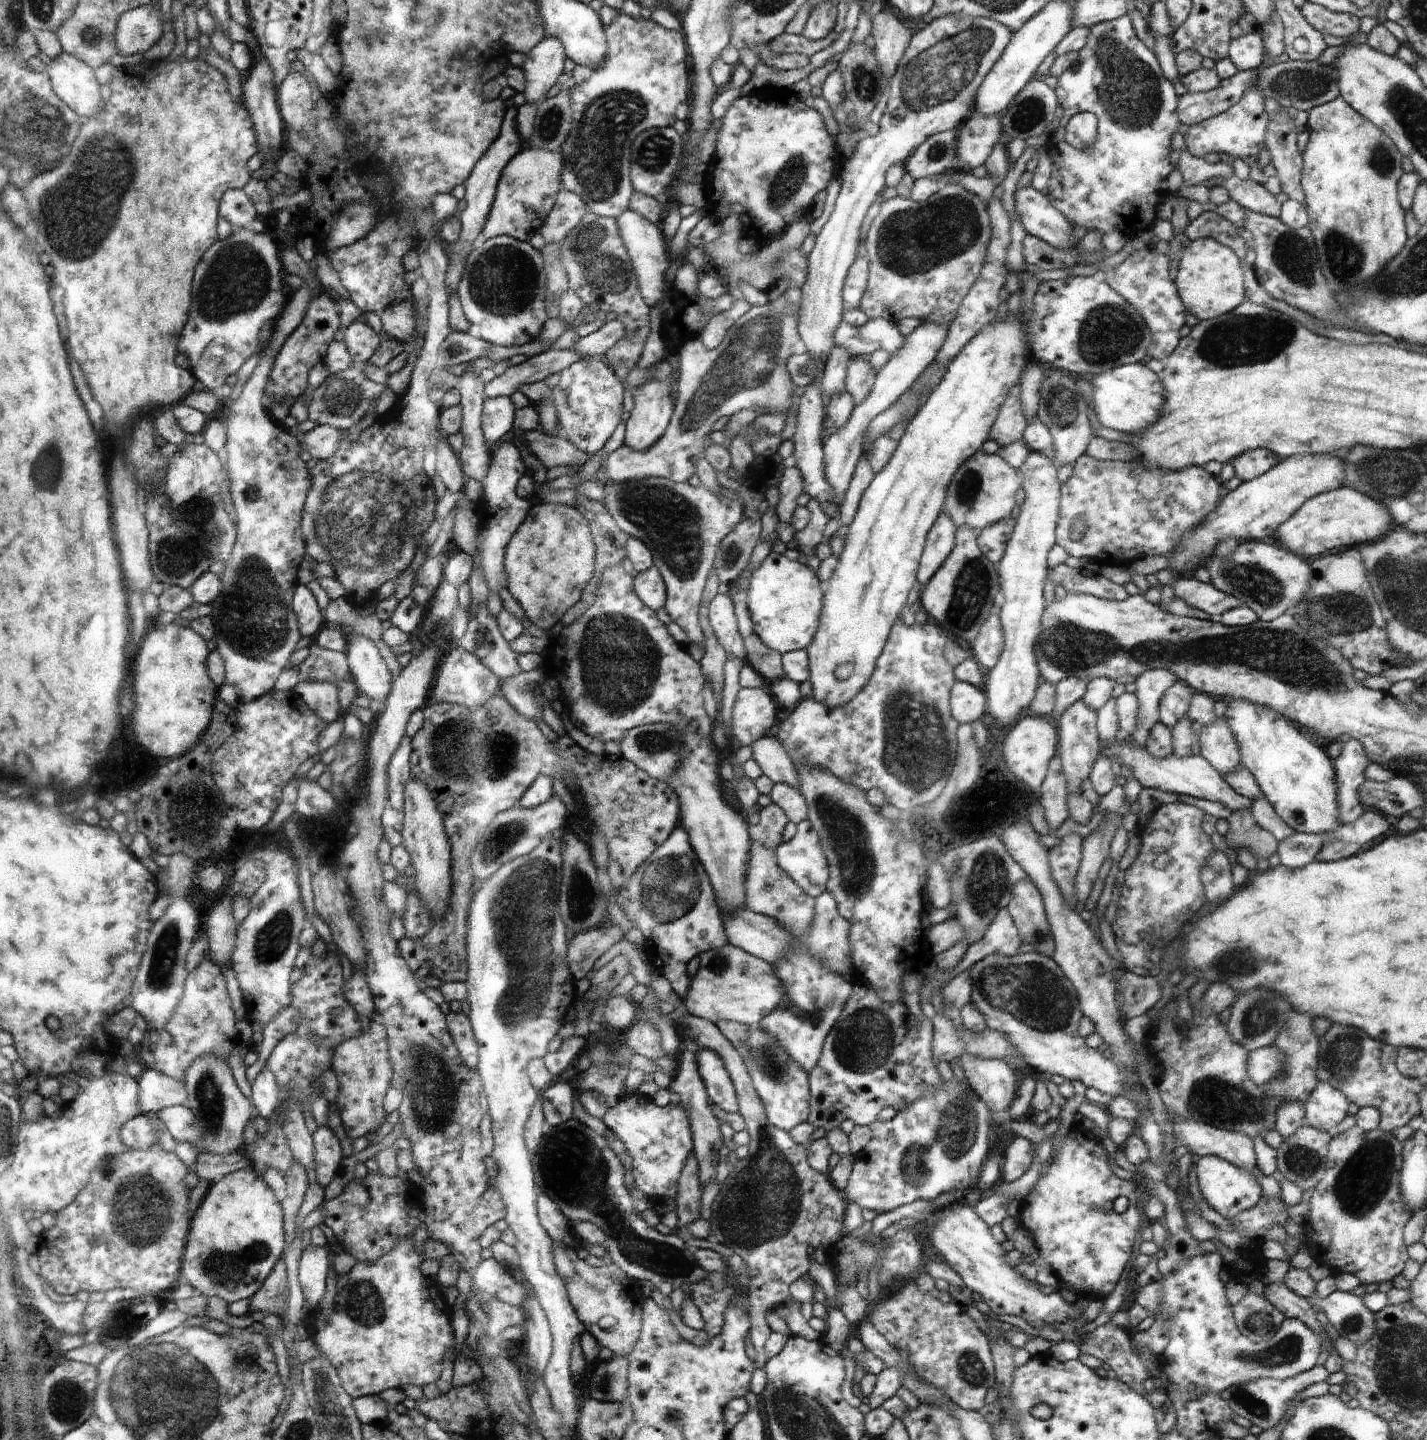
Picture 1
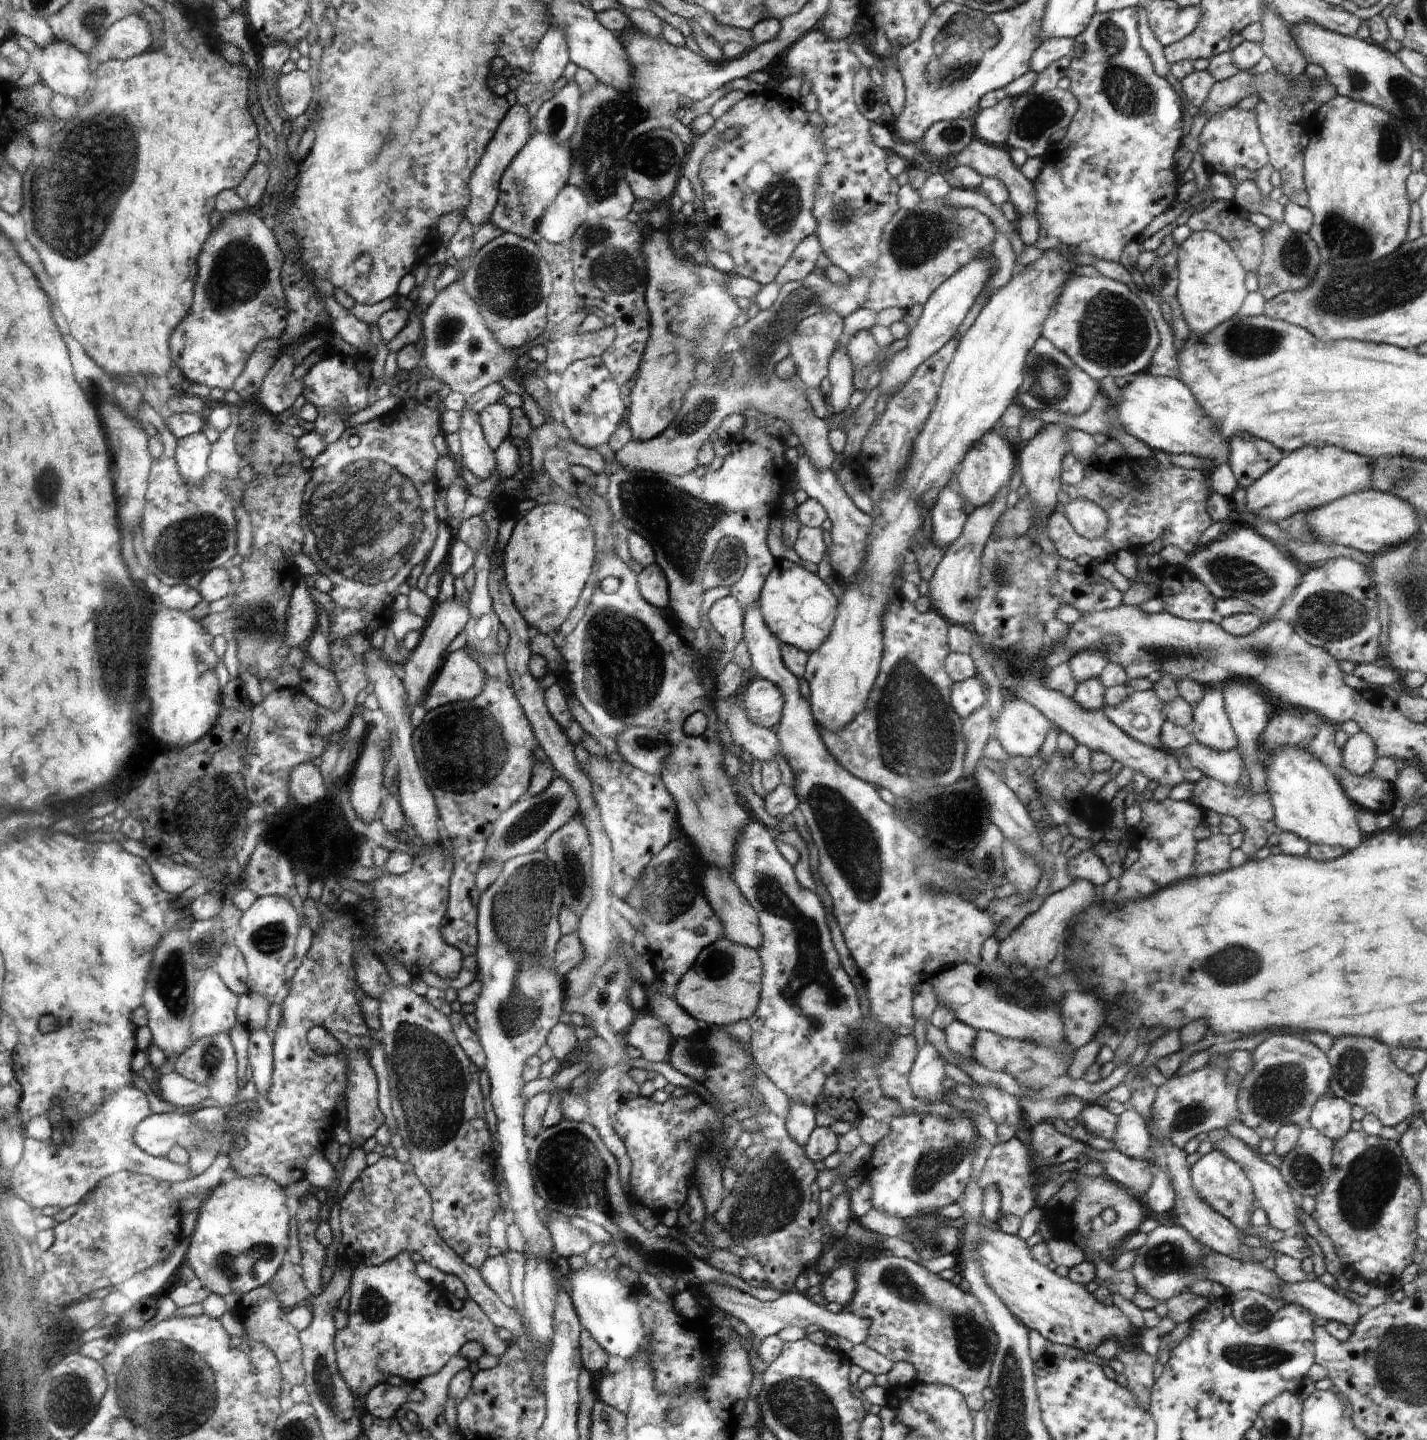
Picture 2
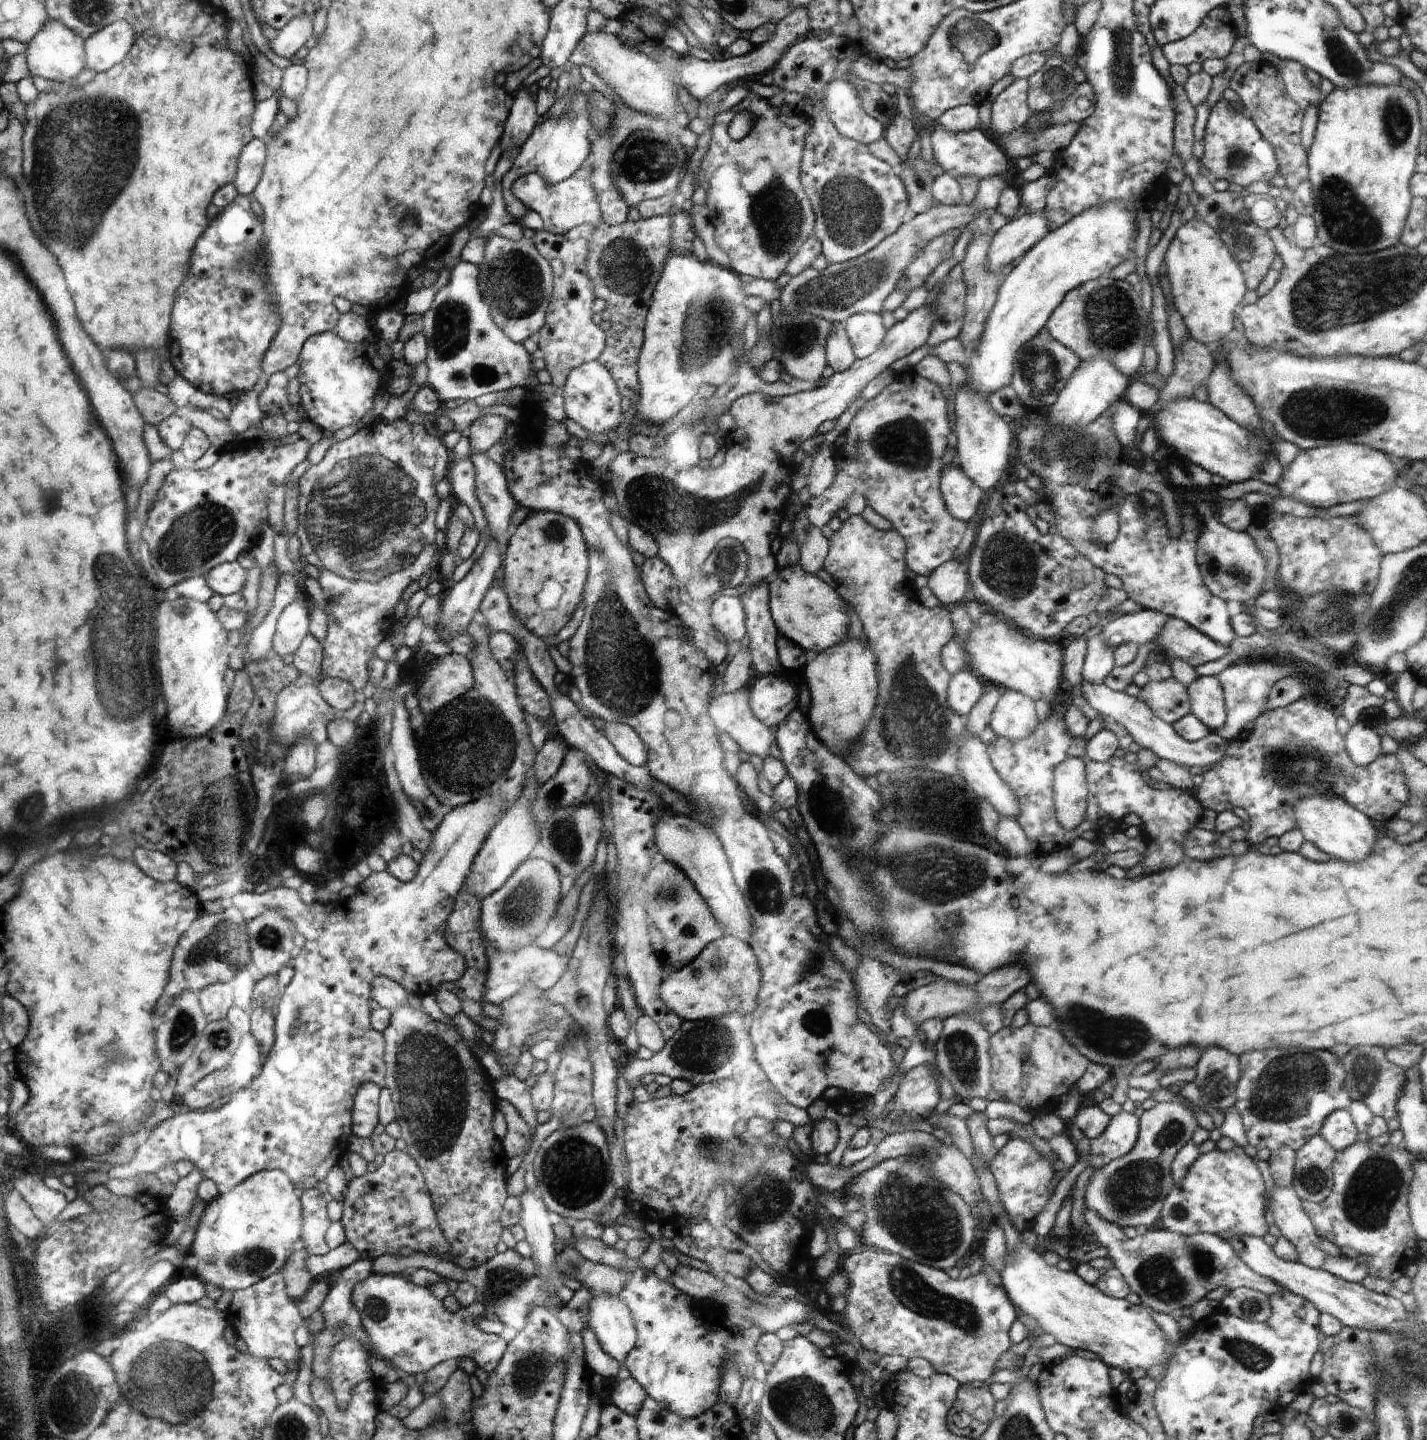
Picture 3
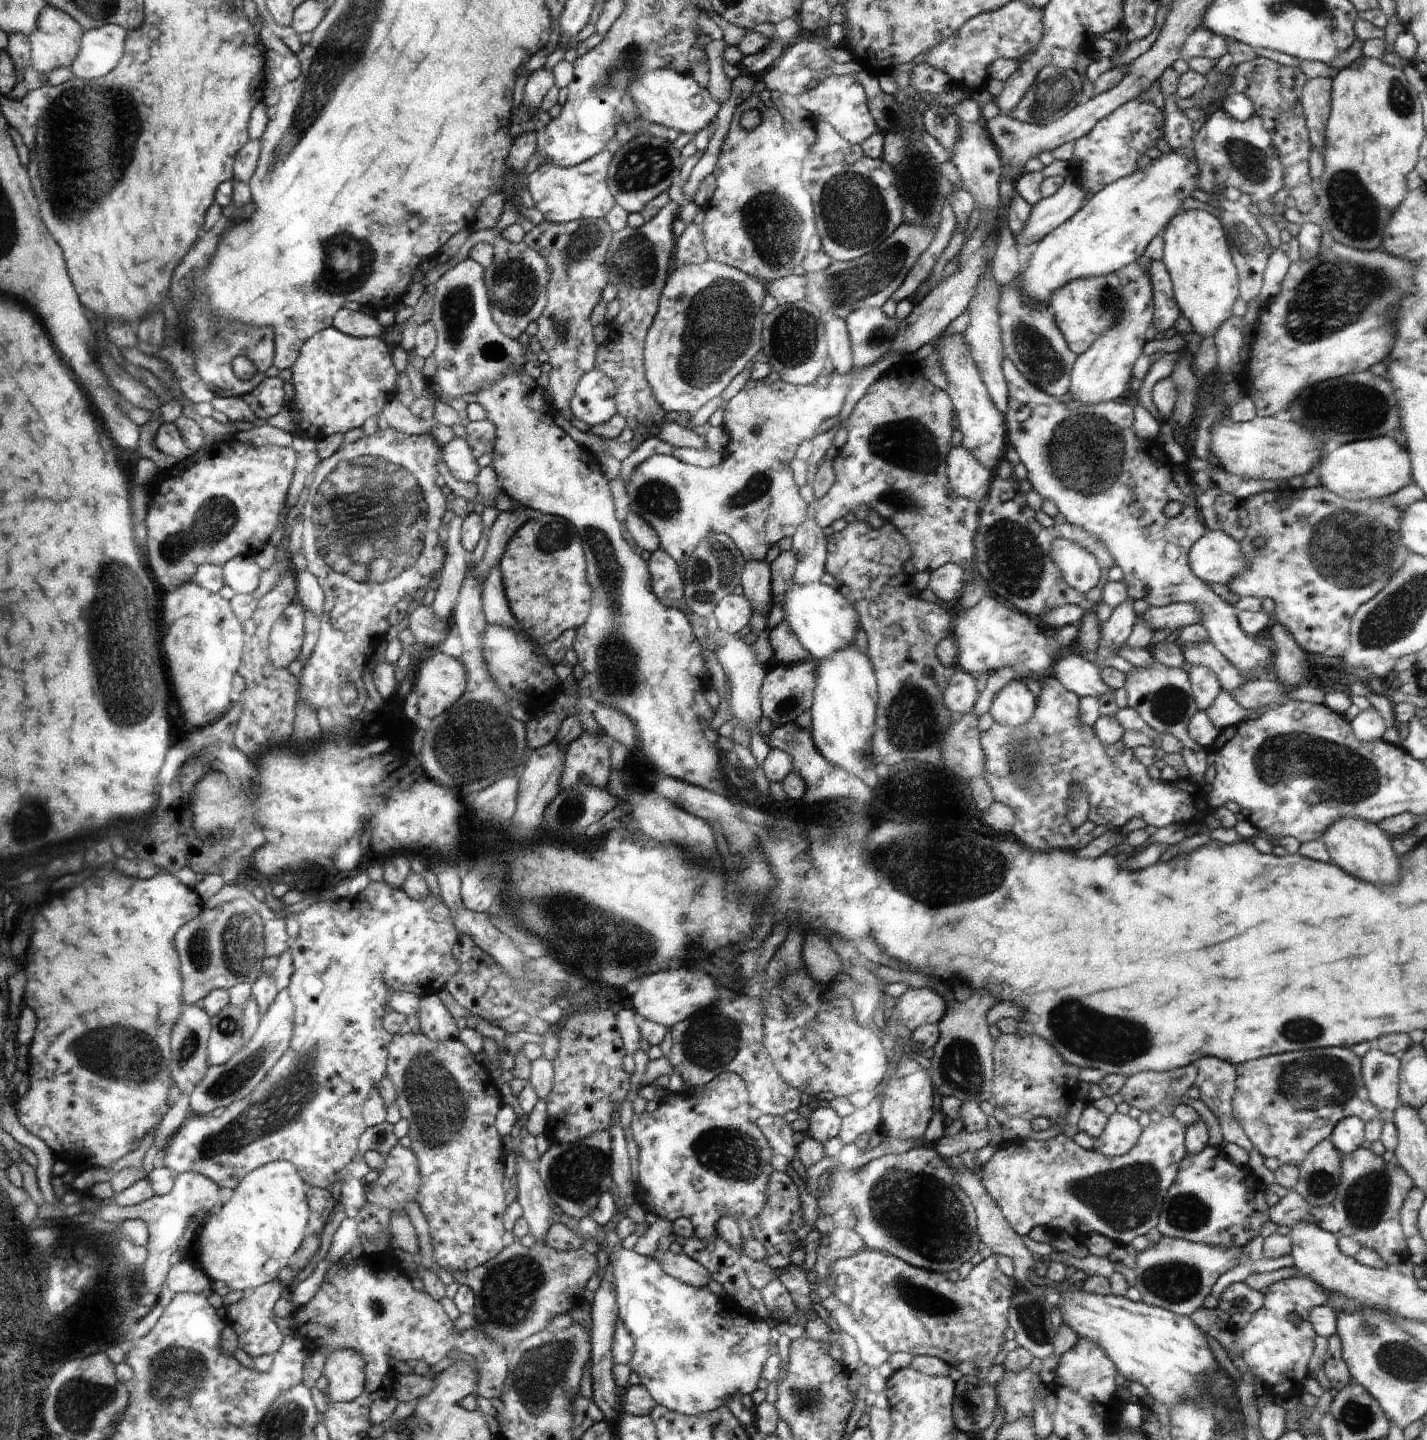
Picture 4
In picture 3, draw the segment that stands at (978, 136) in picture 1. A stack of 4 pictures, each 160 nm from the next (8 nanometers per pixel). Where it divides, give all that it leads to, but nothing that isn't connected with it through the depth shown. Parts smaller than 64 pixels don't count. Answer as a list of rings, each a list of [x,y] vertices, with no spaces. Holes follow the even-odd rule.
[[[1014,79],[1010,86],[998,94],[992,104],[991,117],[994,133],[1009,133],[1016,127],[1024,127],[1031,110],[1027,105],[1027,79]]]

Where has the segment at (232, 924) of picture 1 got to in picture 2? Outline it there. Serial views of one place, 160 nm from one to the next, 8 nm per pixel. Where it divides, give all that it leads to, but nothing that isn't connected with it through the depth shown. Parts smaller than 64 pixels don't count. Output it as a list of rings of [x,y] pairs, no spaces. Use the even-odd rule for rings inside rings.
[[[230,940],[220,949],[214,969],[234,994],[243,995],[248,992],[248,973],[244,955]]]

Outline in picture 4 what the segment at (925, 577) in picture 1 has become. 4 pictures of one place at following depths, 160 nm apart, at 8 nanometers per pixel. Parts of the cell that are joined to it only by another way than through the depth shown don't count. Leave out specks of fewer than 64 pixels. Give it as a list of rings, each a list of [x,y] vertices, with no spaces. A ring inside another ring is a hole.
[[[962,445],[952,447],[947,467],[953,492],[981,504],[989,491],[991,470]]]

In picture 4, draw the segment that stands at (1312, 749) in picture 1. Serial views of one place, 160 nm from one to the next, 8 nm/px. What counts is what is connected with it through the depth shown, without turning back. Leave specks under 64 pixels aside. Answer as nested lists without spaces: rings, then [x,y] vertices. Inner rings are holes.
[[[1344,817],[1329,826],[1320,840],[1327,846],[1331,862],[1354,878],[1360,878],[1360,880],[1366,880],[1372,884],[1380,884],[1380,886],[1386,886],[1386,884],[1396,886],[1396,882],[1400,882],[1399,855],[1392,849],[1390,839],[1378,825],[1368,822],[1366,819]]]

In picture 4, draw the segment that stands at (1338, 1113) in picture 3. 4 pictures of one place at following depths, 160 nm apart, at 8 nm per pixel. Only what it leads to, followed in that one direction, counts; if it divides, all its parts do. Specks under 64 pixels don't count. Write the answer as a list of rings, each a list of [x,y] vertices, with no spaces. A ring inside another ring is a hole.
[[[1357,1116],[1343,1118],[1333,1128],[1329,1138],[1342,1155],[1362,1147],[1365,1141],[1365,1122]]]

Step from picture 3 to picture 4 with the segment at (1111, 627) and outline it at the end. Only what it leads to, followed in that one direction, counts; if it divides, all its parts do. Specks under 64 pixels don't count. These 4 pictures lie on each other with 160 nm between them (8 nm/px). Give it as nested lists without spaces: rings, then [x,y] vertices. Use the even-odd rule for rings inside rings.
[[[1169,603],[1165,607],[1150,607],[1139,616],[1139,620],[1146,621],[1154,630],[1169,628],[1177,630],[1179,626],[1202,624],[1203,618],[1196,605],[1186,603]]]

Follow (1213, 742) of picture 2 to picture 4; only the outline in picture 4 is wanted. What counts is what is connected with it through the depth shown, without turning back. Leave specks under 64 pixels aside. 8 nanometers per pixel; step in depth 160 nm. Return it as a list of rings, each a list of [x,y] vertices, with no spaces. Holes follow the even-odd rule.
[[[1192,664],[1189,674],[1192,696],[1200,711],[1204,711],[1223,691],[1216,674],[1205,666]]]

